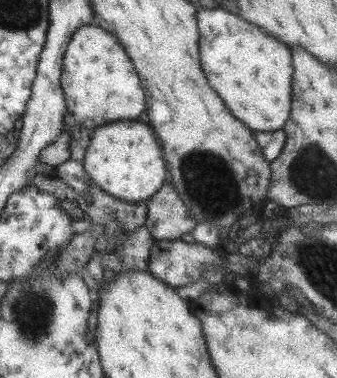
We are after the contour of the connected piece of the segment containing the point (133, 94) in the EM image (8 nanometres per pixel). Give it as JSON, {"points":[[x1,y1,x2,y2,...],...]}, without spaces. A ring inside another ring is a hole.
{"points":[[95,23,78,27,72,33,62,58,60,86,65,99,64,125,59,136,38,155,50,172,70,159,69,127,79,125,91,132,112,121,136,120,145,111,143,88,131,60,118,40]]}

